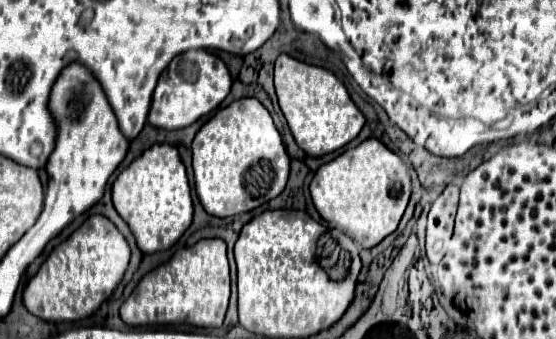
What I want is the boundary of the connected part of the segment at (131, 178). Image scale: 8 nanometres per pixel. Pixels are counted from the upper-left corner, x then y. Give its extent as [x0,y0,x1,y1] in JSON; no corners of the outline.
[113,145,193,253]

